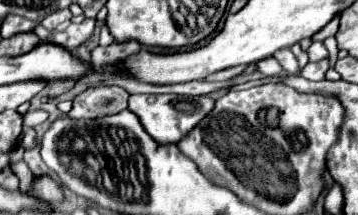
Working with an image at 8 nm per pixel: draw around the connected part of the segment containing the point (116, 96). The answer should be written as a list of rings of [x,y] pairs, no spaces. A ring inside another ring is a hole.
[[[97,85],[77,95],[69,117],[73,119],[97,119],[105,115],[115,115],[117,111],[127,109],[129,93],[113,85]]]

